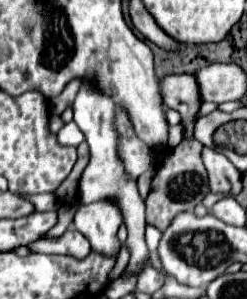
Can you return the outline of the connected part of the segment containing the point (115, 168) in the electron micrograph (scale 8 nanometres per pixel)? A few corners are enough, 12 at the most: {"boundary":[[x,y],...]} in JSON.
{"boundary":[[81,83],[73,121],[91,161],[81,203],[111,201],[127,227],[135,275],[149,263],[145,203],[119,159],[111,97]]}

